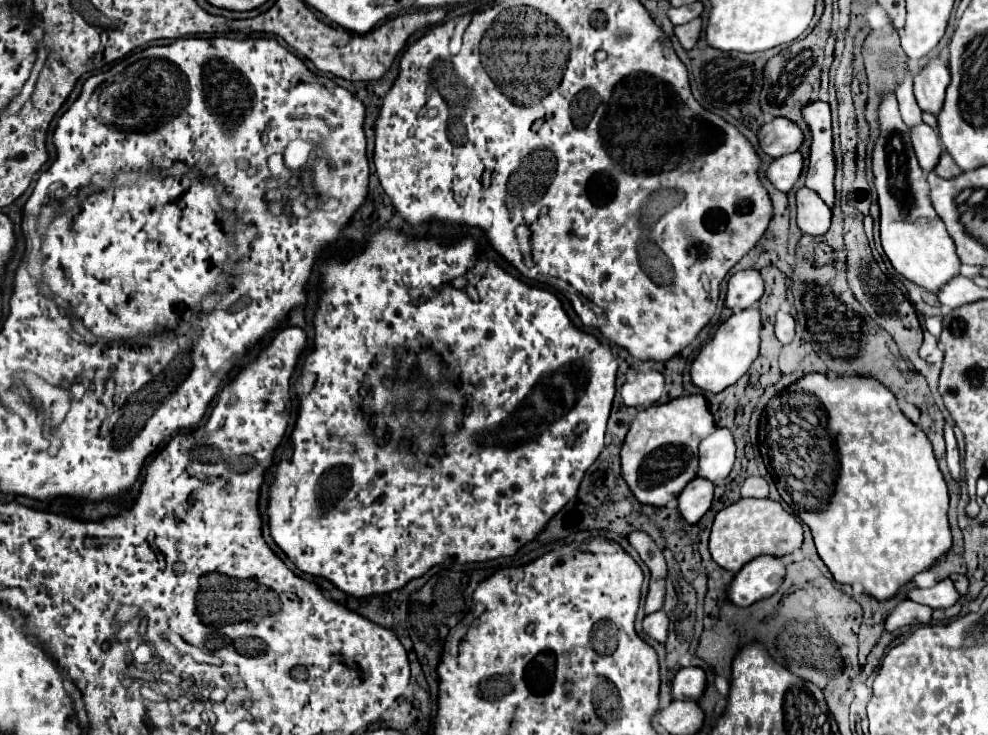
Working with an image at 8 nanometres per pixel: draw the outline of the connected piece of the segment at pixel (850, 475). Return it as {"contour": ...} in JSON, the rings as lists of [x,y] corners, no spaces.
{"contour":[[[809,373],[799,379],[799,389],[803,389],[803,393],[815,393],[815,397],[823,401],[827,417],[831,417],[831,437],[835,437],[835,445],[839,445],[839,481],[835,481],[835,489],[819,489],[819,505],[815,505],[815,509],[795,505],[795,497],[791,497],[791,489],[787,489],[783,481],[779,481],[777,489],[787,505],[799,513],[801,521],[809,525],[817,553],[833,579],[841,585],[859,583],[873,599],[887,601],[911,583],[917,573],[937,563],[953,545],[947,519],[949,493],[937,467],[931,441],[901,413],[895,395],[885,385],[879,385],[879,381],[867,377],[829,379],[821,373]]]}

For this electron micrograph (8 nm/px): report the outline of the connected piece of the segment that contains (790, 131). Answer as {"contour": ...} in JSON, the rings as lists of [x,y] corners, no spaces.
{"contour":[[[777,117],[765,123],[759,131],[759,145],[771,157],[783,157],[801,149],[805,137],[797,123],[787,117]]]}

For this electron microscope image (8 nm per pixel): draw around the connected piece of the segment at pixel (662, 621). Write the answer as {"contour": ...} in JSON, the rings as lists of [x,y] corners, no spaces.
{"contour":[[[663,609],[661,611],[655,611],[655,613],[649,613],[643,619],[643,627],[645,627],[645,631],[653,639],[665,643],[667,641],[667,635],[669,635],[669,617],[667,617],[667,613]]]}

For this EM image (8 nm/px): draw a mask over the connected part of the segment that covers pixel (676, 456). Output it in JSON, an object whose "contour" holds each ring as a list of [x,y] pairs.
{"contour":[[[683,395],[663,405],[651,405],[637,415],[621,449],[621,475],[639,503],[671,505],[689,481],[697,477],[699,443],[715,431],[715,417],[703,395]]]}

